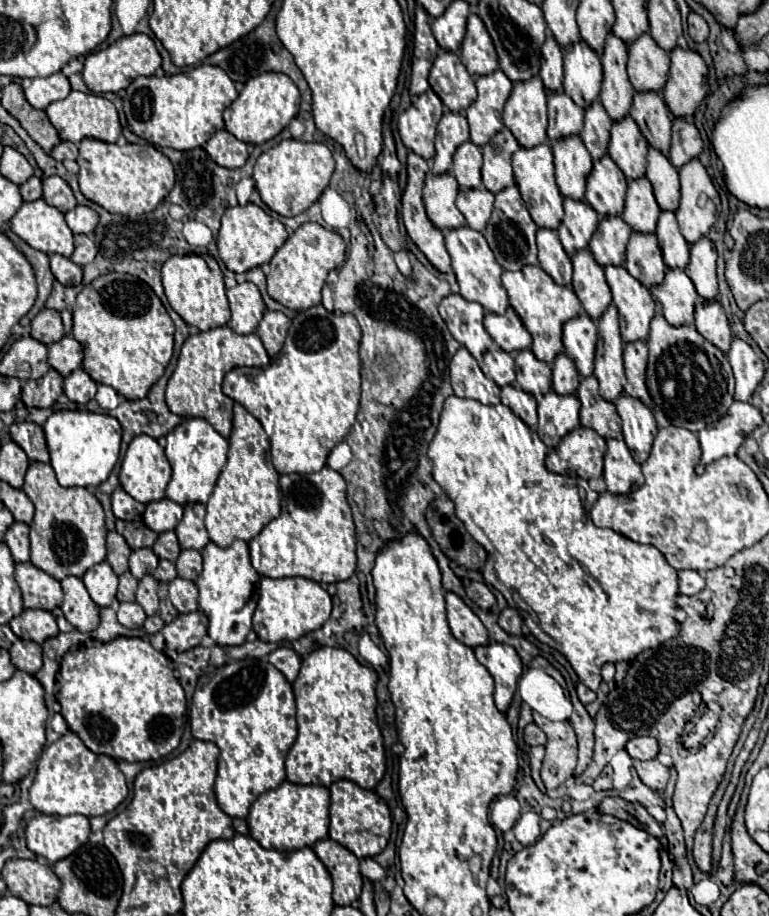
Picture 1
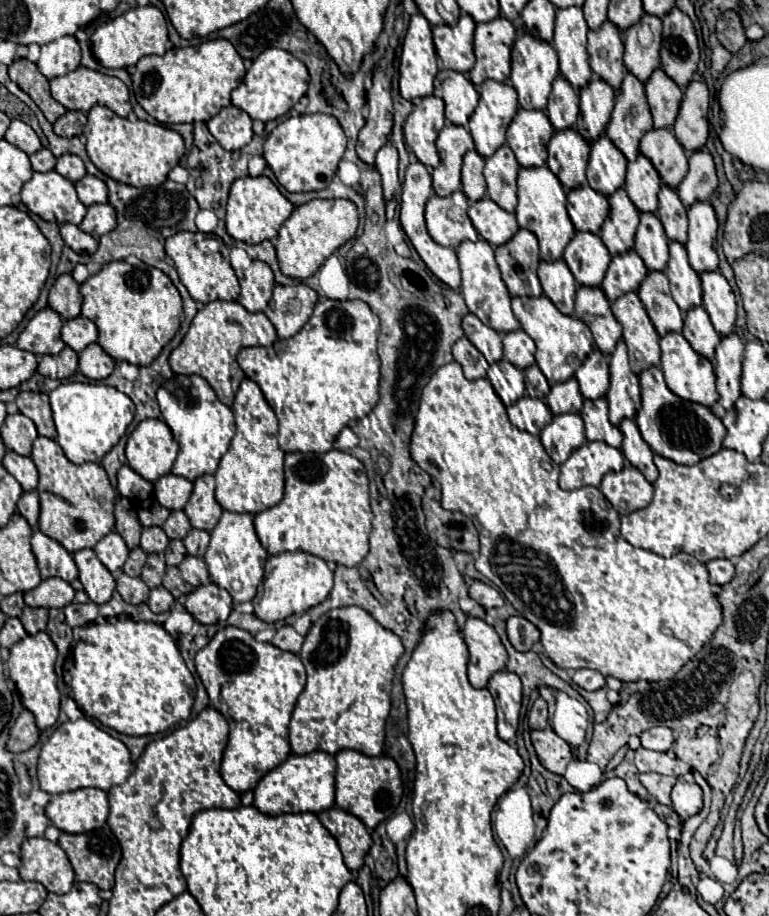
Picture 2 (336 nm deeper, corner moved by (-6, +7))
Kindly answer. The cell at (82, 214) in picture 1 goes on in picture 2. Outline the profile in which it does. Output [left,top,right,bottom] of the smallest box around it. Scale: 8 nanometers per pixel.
[76,174,108,206]

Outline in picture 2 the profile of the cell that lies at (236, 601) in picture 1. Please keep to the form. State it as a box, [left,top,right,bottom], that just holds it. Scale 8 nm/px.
[204,510,268,604]

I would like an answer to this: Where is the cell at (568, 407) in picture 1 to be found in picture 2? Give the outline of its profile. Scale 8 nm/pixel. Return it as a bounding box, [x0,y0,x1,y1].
[540,414,586,464]

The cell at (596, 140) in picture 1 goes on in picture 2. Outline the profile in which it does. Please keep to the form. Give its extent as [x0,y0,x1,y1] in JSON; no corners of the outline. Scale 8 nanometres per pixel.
[588,136,628,196]

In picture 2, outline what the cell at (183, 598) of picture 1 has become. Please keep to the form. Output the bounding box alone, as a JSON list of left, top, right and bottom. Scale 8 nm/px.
[178,556,210,588]

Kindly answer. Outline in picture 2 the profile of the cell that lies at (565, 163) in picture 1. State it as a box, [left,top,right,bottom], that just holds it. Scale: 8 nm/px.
[567,186,608,234]

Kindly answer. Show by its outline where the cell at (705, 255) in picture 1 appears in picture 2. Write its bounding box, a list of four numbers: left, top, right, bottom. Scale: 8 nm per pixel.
[702,272,736,336]

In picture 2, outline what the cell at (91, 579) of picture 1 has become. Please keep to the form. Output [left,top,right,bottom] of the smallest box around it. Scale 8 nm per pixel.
[94,532,128,572]

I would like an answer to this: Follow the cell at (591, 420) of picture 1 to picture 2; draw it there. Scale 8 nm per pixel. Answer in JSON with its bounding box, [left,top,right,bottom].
[580,398,622,448]

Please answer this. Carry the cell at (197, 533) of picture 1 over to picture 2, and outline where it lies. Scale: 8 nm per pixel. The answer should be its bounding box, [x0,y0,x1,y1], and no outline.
[184,474,222,532]

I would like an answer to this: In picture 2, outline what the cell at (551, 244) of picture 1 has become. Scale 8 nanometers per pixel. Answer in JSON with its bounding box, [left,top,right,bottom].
[538,260,576,316]

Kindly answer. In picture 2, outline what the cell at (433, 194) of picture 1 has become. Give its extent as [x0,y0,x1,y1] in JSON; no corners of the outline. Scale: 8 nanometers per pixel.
[426,190,478,248]

